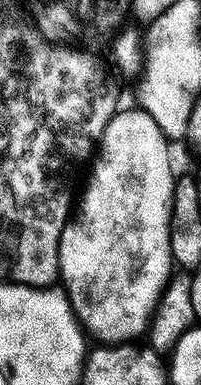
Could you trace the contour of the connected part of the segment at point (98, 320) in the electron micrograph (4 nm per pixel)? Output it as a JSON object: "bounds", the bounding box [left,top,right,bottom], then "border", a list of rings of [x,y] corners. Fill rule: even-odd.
{"bounds":[58,109,176,345],"border":[[[119,109],[115,111],[114,116],[110,118],[108,121],[108,125],[104,129],[104,133],[102,134],[102,138],[96,148],[96,154],[93,156],[92,164],[94,163],[94,168],[90,171],[90,176],[86,179],[86,188],[82,191],[82,200],[77,200],[76,203],[76,210],[71,214],[66,228],[62,231],[62,236],[60,237],[60,265],[58,266],[60,272],[60,283],[61,286],[64,288],[66,292],[66,297],[70,301],[70,307],[74,310],[74,316],[78,318],[78,322],[85,334],[89,336],[91,340],[97,341],[99,344],[102,345],[122,345],[125,344],[127,341],[134,341],[130,339],[138,339],[141,337],[142,334],[147,334],[148,328],[151,326],[152,320],[159,310],[160,307],[160,300],[162,298],[162,294],[164,291],[167,290],[168,284],[172,278],[172,272],[170,270],[175,270],[176,264],[174,262],[174,258],[172,257],[172,249],[170,248],[170,211],[171,208],[174,206],[174,184],[176,182],[176,170],[174,171],[174,167],[170,164],[170,147],[171,144],[168,142],[166,135],[162,131],[161,127],[152,119],[152,117],[148,114],[148,112],[135,109],[135,111],[125,111],[125,109]]]}

